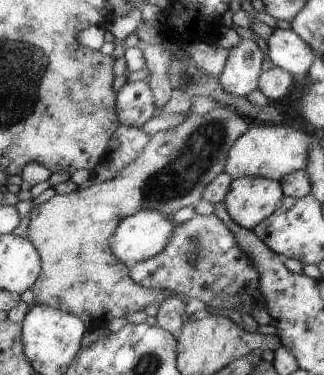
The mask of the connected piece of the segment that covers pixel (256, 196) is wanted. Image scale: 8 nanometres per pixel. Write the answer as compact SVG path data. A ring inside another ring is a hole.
M247 176L231 182L225 209L235 223L254 230L278 210L284 197L280 181Z

